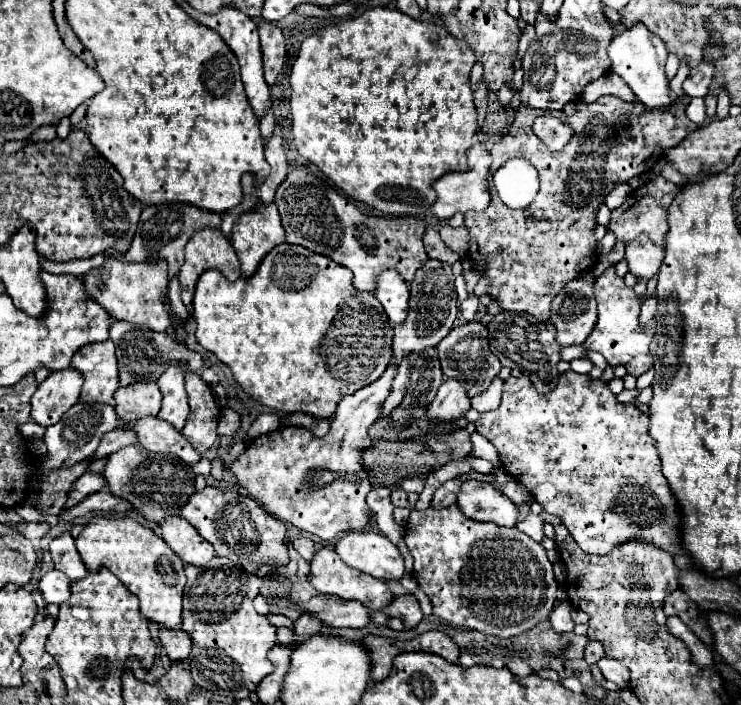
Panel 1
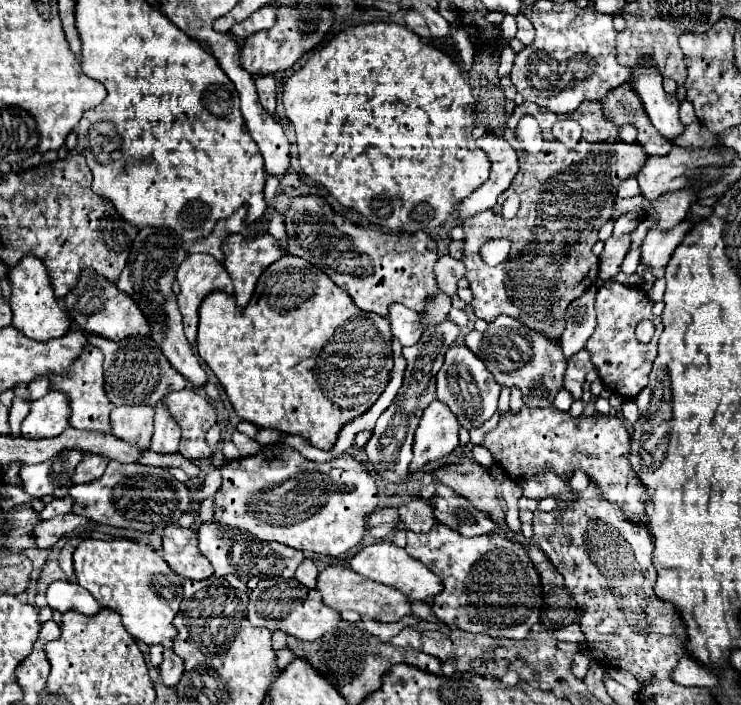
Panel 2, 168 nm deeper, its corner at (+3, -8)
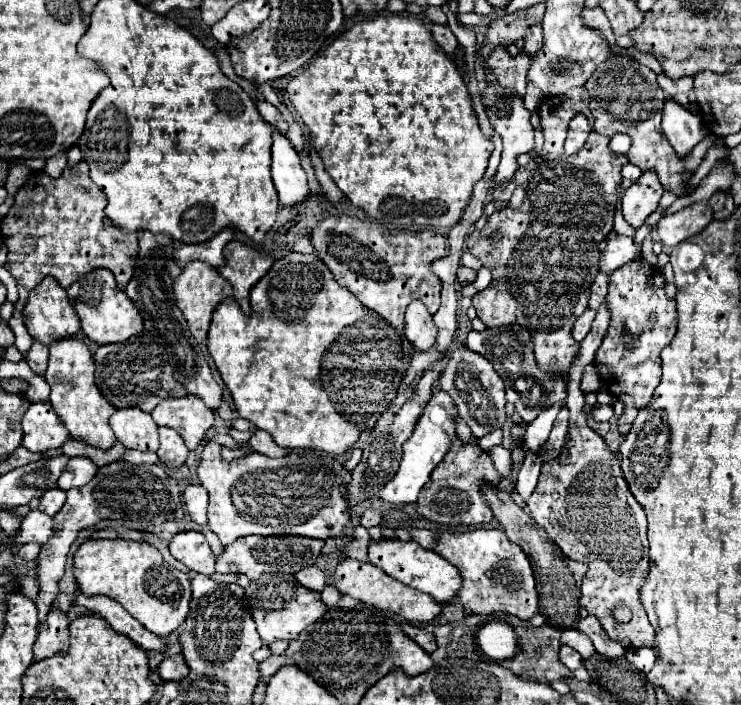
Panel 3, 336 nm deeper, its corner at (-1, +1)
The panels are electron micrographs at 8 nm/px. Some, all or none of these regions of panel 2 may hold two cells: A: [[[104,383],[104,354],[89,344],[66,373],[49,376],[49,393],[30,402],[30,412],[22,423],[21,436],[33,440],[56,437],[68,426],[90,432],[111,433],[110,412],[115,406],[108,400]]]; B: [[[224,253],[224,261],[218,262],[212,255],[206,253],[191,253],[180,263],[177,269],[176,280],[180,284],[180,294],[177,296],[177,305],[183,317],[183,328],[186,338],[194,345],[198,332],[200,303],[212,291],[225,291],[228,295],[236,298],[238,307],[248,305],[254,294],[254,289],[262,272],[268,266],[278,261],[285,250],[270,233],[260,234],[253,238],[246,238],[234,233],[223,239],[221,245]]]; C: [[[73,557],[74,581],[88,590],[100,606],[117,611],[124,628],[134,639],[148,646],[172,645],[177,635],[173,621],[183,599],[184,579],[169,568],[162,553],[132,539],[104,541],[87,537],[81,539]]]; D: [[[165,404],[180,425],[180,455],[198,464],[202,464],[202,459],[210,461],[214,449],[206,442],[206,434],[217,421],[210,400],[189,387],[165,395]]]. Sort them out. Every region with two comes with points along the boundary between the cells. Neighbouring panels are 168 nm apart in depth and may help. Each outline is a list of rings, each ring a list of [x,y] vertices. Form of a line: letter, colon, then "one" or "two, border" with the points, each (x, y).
A: two, border (49, 390), (62, 391), (68, 398), (69, 425)
B: two, border (223, 262), (223, 266), (227, 270), (227, 274), (232, 282), (233, 294)
C: one
D: one

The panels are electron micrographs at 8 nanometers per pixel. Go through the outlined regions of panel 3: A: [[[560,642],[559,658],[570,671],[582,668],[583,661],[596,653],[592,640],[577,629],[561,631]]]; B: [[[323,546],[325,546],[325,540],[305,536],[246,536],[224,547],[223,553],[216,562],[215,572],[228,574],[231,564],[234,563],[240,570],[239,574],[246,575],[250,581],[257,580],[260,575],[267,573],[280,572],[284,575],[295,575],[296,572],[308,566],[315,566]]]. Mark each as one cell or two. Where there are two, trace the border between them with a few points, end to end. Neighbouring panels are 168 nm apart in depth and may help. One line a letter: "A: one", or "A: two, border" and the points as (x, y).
A: two, border (561, 645), (567, 644), (575, 649), (583, 660)
B: one

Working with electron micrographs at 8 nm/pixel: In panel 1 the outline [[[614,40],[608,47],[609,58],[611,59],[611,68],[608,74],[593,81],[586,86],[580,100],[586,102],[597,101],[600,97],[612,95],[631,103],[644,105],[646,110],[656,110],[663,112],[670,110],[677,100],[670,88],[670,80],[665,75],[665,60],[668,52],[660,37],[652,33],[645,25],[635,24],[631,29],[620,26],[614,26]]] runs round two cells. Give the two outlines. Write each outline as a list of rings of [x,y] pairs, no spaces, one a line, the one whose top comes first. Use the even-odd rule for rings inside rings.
[[[635,24],[631,29],[614,26],[614,40],[608,47],[609,58],[611,59],[610,72],[615,73],[629,85],[631,91],[638,97],[638,102],[644,105],[646,110],[663,112],[670,110],[677,100],[670,88],[670,80],[665,75],[665,60],[668,52],[660,37],[652,33],[645,25]]]
[[[608,72],[608,74],[588,84],[580,100],[594,102],[607,95],[618,97],[622,101],[638,103],[638,97],[631,91],[629,85],[619,75],[612,72]]]

